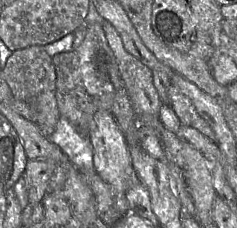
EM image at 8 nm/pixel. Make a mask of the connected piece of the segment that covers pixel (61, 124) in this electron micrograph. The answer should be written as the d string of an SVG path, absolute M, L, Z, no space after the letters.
M60 116L53 134L48 138L58 146L79 171L93 174L93 150L88 138L67 118Z

